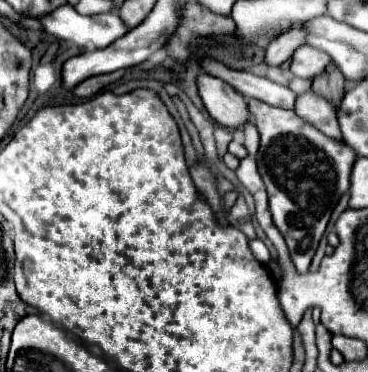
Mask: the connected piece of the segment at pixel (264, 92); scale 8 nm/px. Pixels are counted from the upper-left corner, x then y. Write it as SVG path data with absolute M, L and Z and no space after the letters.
M203 57L199 61L199 65L213 77L219 77L223 79L225 83L233 85L241 95L247 95L247 97L255 97L259 101L265 101L269 105L275 105L275 107L283 107L283 109L293 109L295 105L295 93L283 85L277 85L265 77L257 77L253 73L247 73L247 71L235 71L235 69L229 69L225 67L223 63L211 59L211 57Z

